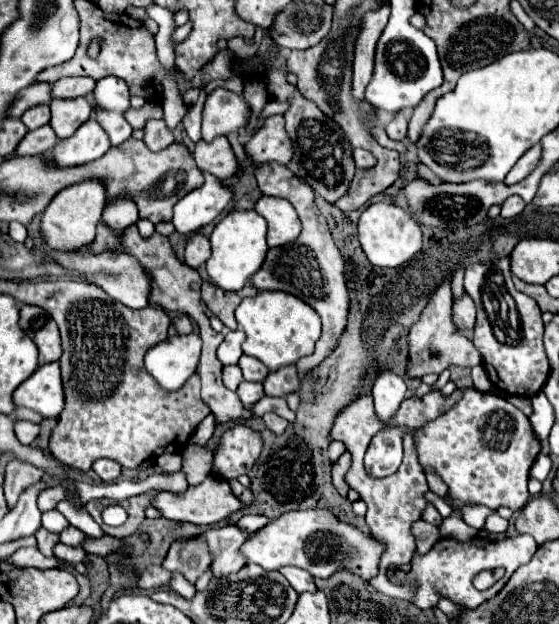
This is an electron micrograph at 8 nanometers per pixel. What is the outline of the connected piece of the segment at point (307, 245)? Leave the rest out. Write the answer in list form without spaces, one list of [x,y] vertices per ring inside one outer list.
[[[278,162],[270,164],[260,164],[256,168],[256,180],[258,188],[262,194],[268,196],[280,196],[286,198],[298,212],[298,218],[302,222],[302,232],[300,236],[284,246],[270,248],[266,254],[266,260],[262,268],[252,276],[252,284],[258,290],[282,290],[288,294],[298,296],[306,304],[310,304],[322,318],[322,334],[316,342],[316,350],[312,356],[298,360],[298,370],[306,372],[314,366],[318,366],[336,346],[344,326],[346,326],[346,316],[348,316],[348,292],[346,292],[346,278],[344,278],[344,258],[340,256],[340,250],[336,248],[332,234],[328,230],[328,224],[324,216],[318,212],[314,204],[314,192],[310,186],[300,182],[286,166]]]

